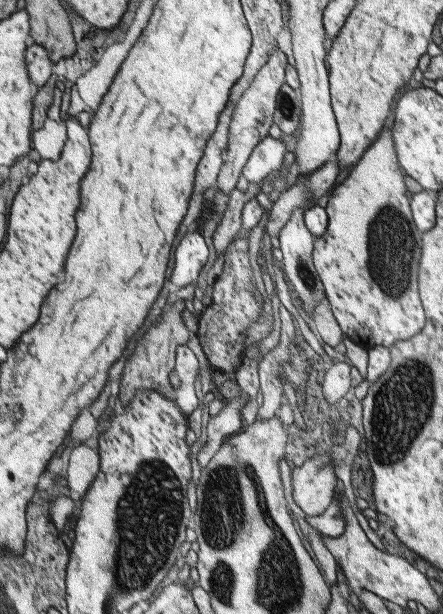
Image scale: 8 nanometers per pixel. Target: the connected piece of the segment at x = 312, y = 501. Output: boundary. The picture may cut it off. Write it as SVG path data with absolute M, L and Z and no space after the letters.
M321 453L292 469L293 499L307 517L321 515L334 500L337 476L332 459Z

